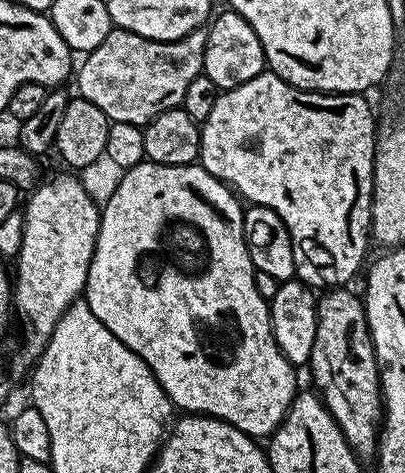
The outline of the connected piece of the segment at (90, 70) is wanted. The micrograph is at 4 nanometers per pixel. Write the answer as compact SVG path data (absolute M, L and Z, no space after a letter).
M114 27L110 29L107 39L99 43L99 47L84 54L82 61L85 62L82 65L80 62L75 73L76 92L83 99L95 103L95 107L99 107L99 111L103 111L110 122L118 121L144 127L151 119L155 119L155 115L180 106L183 95L187 95L187 87L191 87L191 79L195 79L203 71L203 51L208 34L208 28L202 27L177 41L152 41L126 29Z

